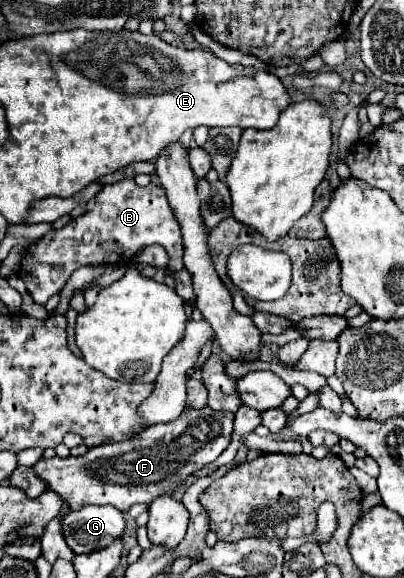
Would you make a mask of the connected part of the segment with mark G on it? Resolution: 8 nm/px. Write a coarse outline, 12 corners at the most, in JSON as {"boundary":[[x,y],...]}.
{"boundary":[[84,506],[64,518],[74,554],[122,538],[118,508]]}

